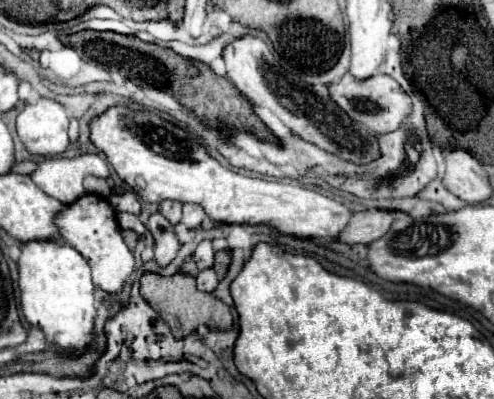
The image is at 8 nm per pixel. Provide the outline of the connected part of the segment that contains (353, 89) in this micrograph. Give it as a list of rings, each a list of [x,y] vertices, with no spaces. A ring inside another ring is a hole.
[[[349,73],[339,81],[329,85],[331,97],[333,101],[353,119],[363,123],[367,129],[371,129],[375,135],[381,133],[391,133],[395,129],[401,127],[401,123],[411,115],[413,105],[411,105],[411,97],[401,89],[401,85],[389,77],[389,75],[375,75],[373,79],[369,79],[369,83],[353,83],[353,79],[349,79]]]

